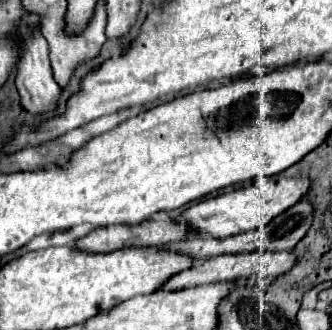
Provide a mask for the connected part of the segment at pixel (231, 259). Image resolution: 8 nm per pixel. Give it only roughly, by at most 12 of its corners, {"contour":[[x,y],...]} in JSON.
{"contour":[[226,254],[202,260],[162,288],[286,272],[276,254]]}

